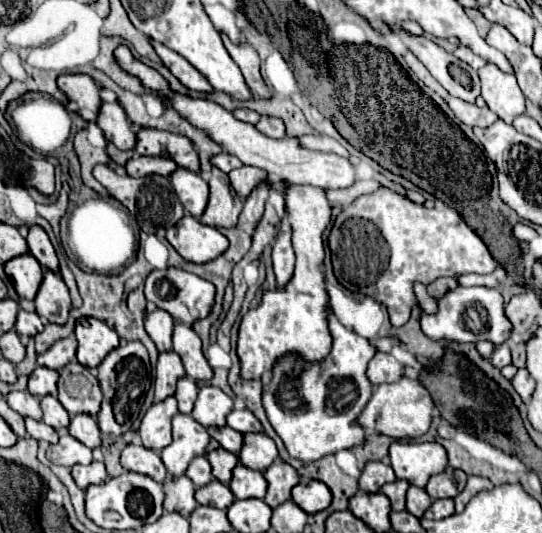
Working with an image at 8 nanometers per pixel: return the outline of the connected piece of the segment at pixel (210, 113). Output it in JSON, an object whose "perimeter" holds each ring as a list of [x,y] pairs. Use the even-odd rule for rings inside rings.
{"perimeter":[[[120,46],[116,50],[116,60],[120,62],[120,66],[132,74],[132,76],[138,76],[142,80],[142,84],[146,88],[152,88],[160,94],[164,94],[172,106],[184,114],[184,118],[188,118],[194,126],[202,128],[204,132],[210,134],[212,140],[216,140],[228,154],[234,154],[238,156],[244,164],[248,166],[258,166],[262,168],[264,172],[268,172],[272,178],[276,180],[288,180],[288,182],[296,182],[296,184],[308,184],[308,186],[320,186],[320,188],[326,188],[326,190],[336,190],[336,188],[348,188],[356,182],[356,170],[354,166],[350,164],[348,158],[342,158],[342,156],[336,156],[332,152],[318,152],[318,150],[308,150],[308,148],[302,148],[300,142],[296,138],[282,138],[282,140],[274,140],[274,138],[268,138],[264,134],[260,134],[252,124],[246,124],[246,122],[240,122],[234,118],[232,112],[224,110],[222,106],[210,102],[210,100],[204,100],[204,98],[190,98],[190,96],[182,96],[182,94],[174,94],[168,90],[168,84],[166,80],[152,68],[148,68],[146,64],[134,60],[134,56],[130,54],[130,50],[126,46]]]}

